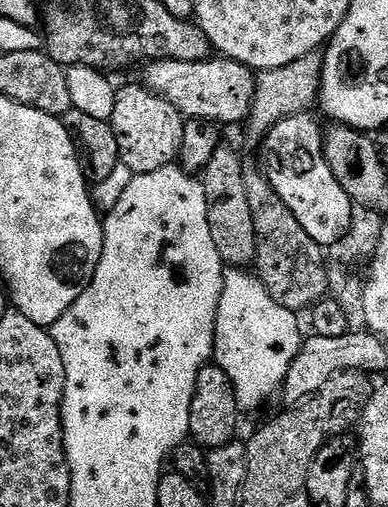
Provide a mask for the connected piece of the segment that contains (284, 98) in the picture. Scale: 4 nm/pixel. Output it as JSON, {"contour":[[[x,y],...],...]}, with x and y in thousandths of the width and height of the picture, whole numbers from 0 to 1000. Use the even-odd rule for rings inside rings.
{"contour":[[[830,101],[786,107],[786,114],[765,114],[765,122],[745,122],[745,130],[714,130],[704,138],[668,142],[657,154],[657,183],[647,223],[631,239],[637,268],[657,282],[675,286],[688,262],[716,249],[745,229],[768,229],[804,219],[822,203],[822,179],[832,168]]]}

